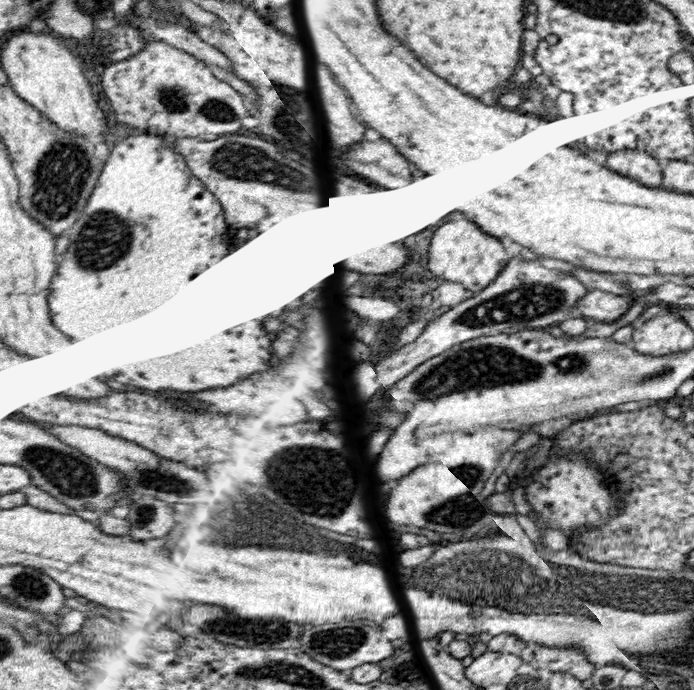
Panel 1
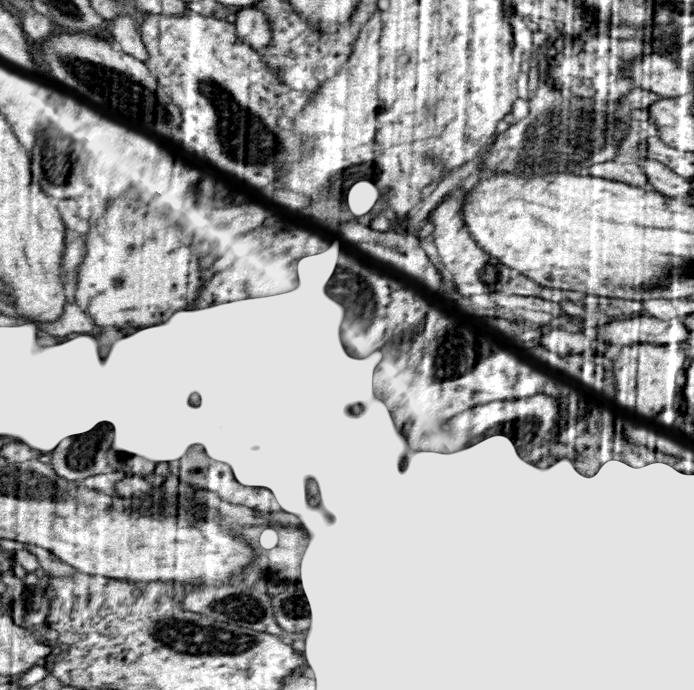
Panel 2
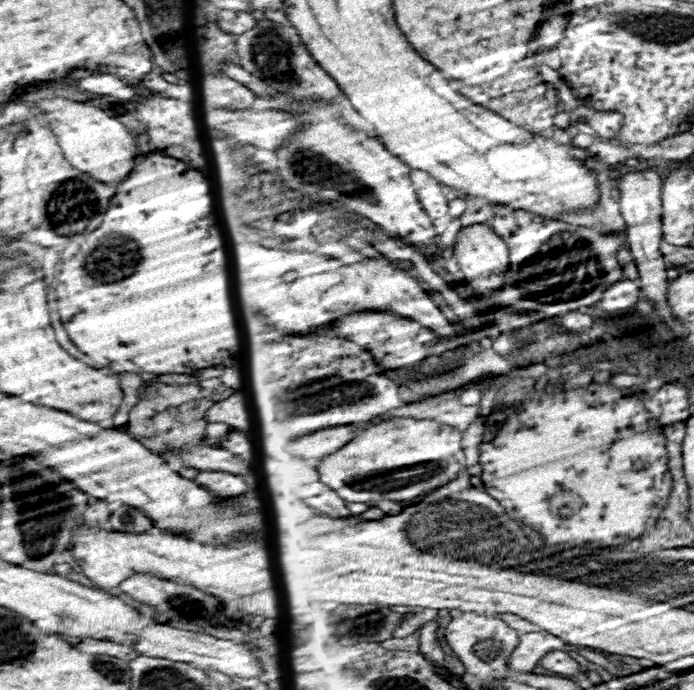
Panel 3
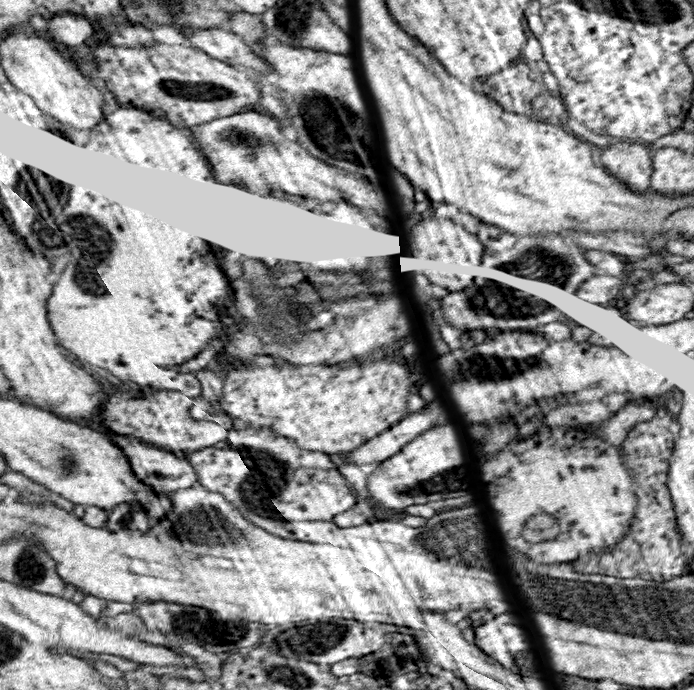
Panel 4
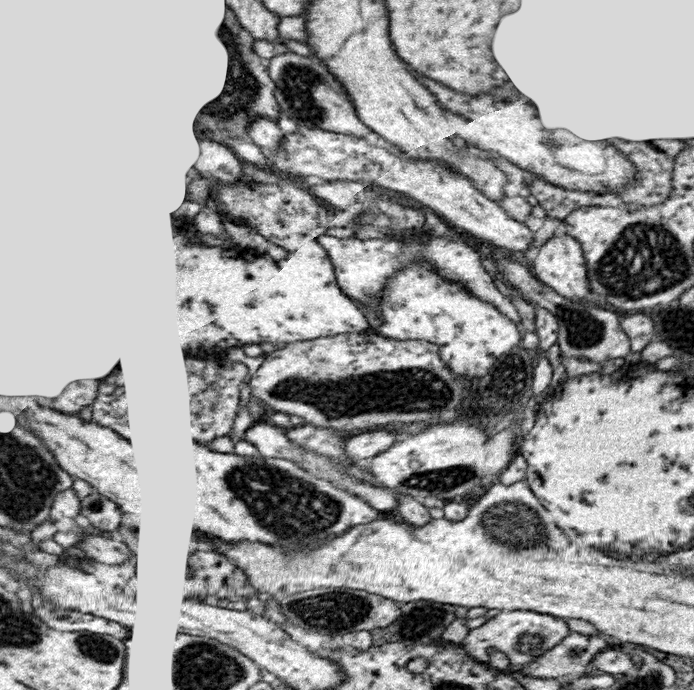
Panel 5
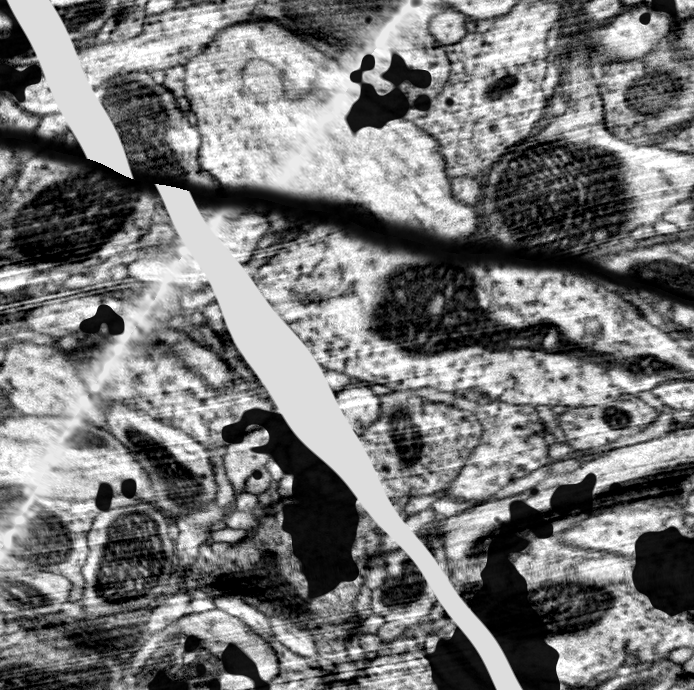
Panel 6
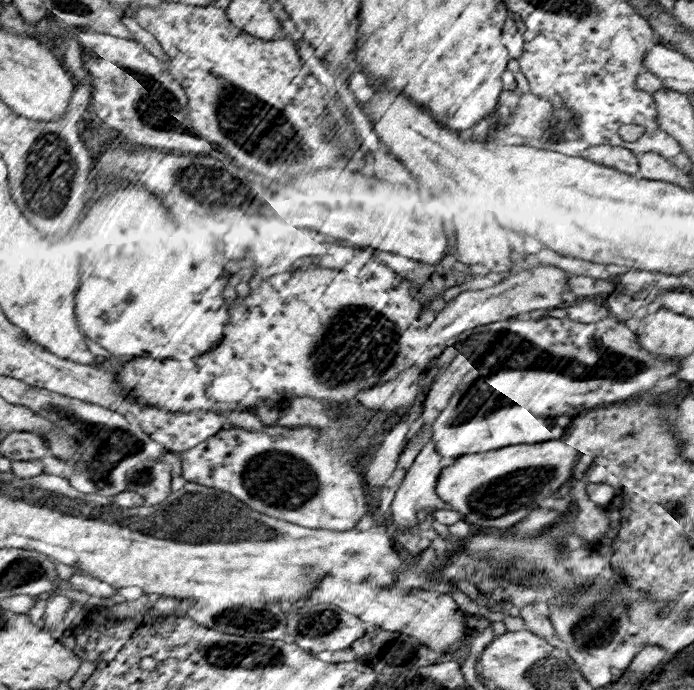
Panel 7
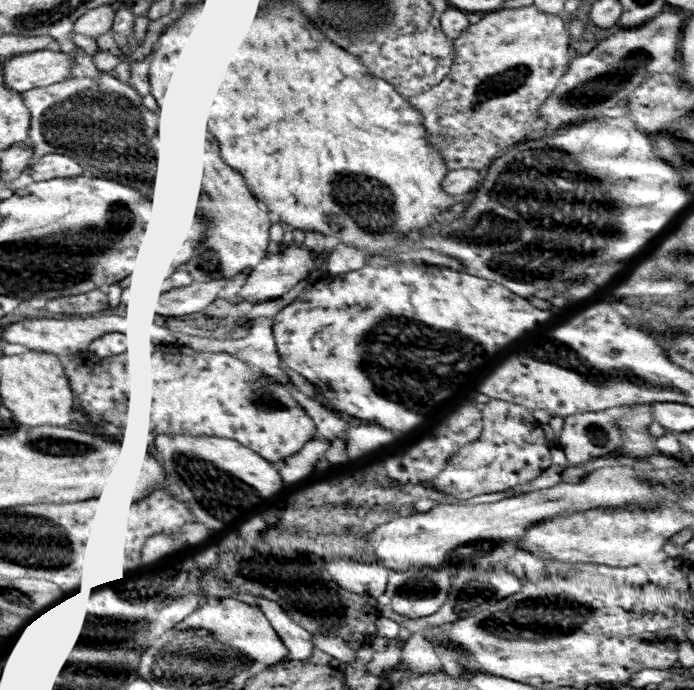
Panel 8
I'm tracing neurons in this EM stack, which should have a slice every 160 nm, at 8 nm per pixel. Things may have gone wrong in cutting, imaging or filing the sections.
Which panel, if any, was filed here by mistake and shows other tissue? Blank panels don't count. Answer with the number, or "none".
none

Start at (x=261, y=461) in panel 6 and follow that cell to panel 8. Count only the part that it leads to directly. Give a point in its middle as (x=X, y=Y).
(x=296, y=470)

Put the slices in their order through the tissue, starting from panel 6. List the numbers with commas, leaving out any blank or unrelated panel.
6, 8, 2, 7, 1, 4, 3, 5

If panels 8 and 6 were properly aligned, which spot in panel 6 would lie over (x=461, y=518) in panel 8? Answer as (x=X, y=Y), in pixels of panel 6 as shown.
(x=454, y=523)

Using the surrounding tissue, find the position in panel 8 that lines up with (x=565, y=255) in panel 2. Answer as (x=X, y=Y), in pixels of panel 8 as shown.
(x=102, y=249)

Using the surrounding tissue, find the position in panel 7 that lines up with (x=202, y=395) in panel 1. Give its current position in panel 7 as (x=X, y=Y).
(x=189, y=372)

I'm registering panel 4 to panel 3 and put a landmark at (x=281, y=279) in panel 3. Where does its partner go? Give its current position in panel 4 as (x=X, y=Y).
(x=305, y=295)

